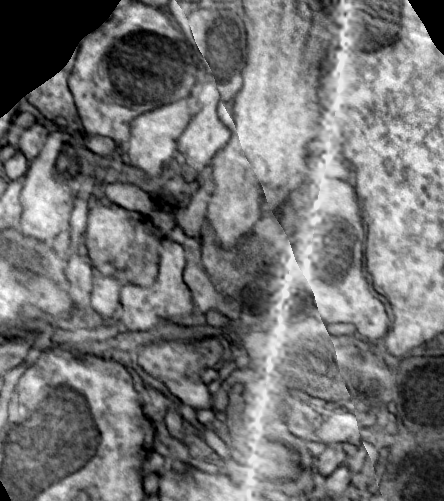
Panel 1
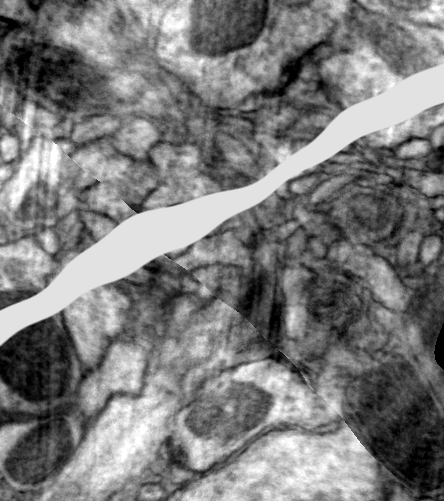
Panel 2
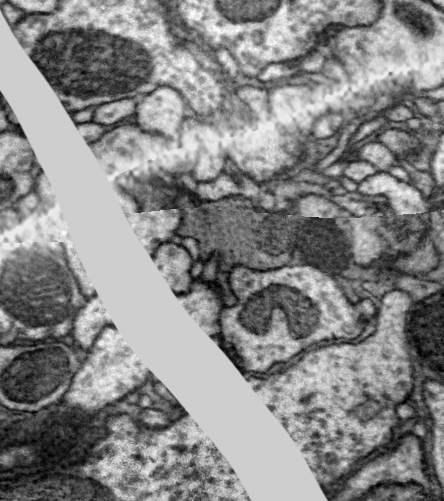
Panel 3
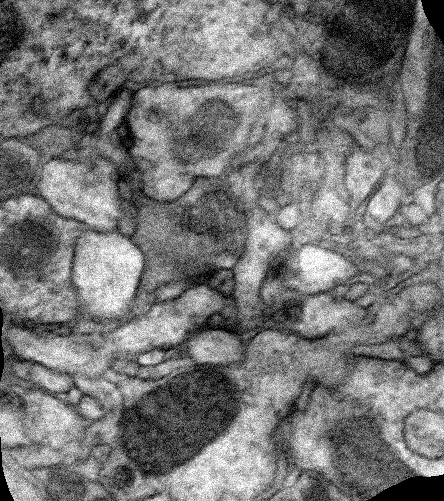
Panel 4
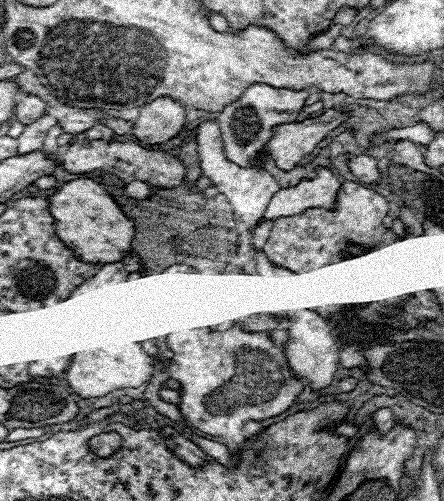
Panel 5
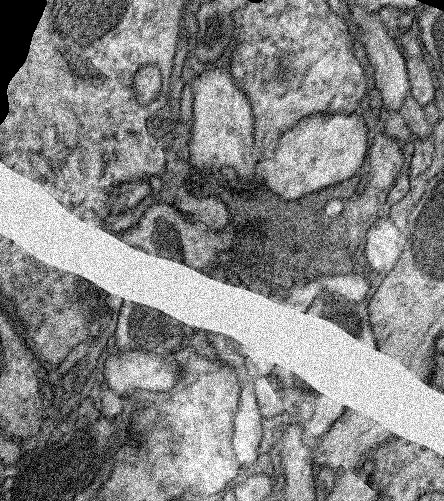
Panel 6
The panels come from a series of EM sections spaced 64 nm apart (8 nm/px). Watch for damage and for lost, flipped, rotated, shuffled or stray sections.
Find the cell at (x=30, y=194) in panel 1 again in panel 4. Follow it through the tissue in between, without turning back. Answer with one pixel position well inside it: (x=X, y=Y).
(x=91, y=353)

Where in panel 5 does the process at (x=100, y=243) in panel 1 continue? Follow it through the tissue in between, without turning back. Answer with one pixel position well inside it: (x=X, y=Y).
(x=130, y=161)

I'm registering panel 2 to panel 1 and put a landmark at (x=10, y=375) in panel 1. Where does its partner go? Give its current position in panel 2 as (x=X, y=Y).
(x=154, y=11)

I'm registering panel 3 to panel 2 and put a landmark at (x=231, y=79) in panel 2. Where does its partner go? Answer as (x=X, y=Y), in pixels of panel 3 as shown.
(x=250, y=50)

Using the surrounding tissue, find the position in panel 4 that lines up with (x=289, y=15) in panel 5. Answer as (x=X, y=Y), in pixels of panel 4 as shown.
(x=372, y=390)

